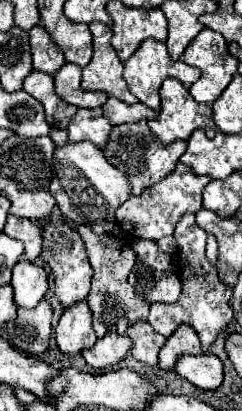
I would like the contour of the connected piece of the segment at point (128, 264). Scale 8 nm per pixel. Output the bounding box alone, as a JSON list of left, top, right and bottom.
[78,226,150,338]

